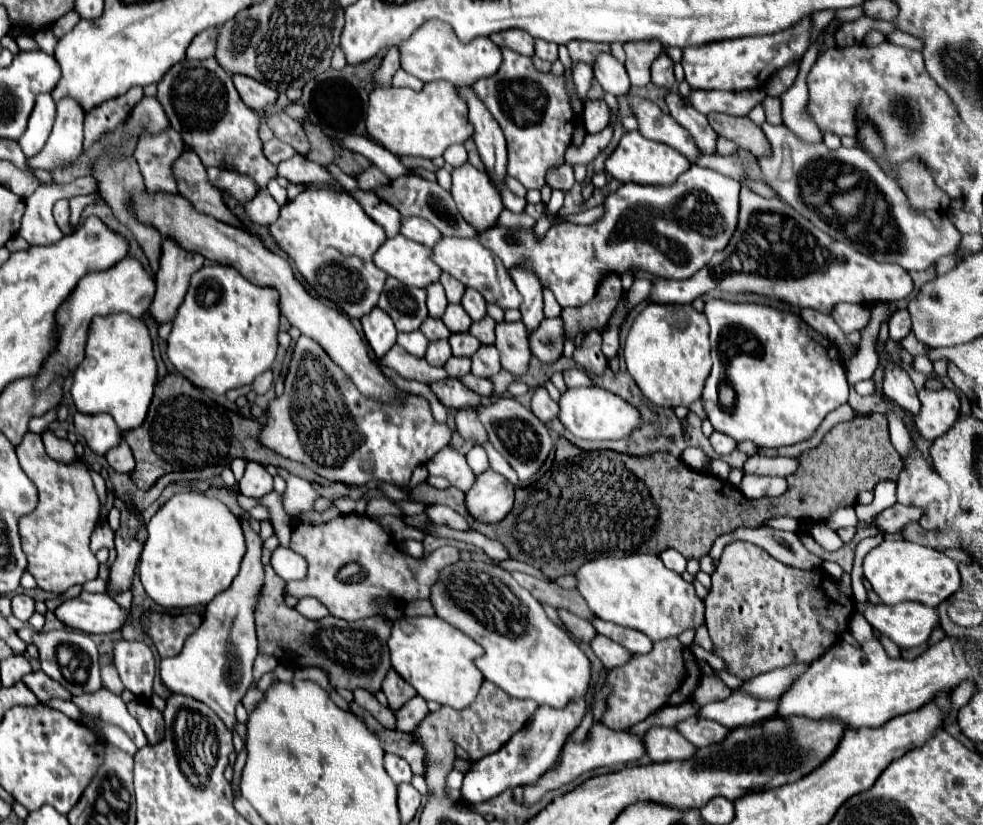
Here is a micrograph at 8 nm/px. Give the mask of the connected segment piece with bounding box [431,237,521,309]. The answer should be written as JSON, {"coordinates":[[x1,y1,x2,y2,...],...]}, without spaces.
{"coordinates":[[441,237,435,243,435,247,431,249,431,259,441,267,441,271,459,279,465,287,479,291,487,303,495,303,501,309,519,309,521,295,519,295,511,275,505,271,505,267,501,267,501,263,497,263,497,257,489,249,481,247,477,237,473,237,473,239]]}

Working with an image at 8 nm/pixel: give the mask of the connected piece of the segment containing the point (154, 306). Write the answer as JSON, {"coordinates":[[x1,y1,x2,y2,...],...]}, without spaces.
{"coordinates":[[171,239,163,241,159,271,155,273,157,293,149,307,149,315,157,321,157,325,167,323,175,317,175,311,187,293,191,275,199,271,203,263,205,259,201,255,181,251,181,247,177,247]]}

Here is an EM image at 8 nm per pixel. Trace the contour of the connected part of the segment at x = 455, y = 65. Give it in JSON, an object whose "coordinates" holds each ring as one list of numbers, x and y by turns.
{"coordinates":[[437,19,427,21,409,39,401,41,397,49,401,55,401,69,419,77,423,83,443,79,453,85,473,85,477,79,493,75,503,61,499,47,489,37,477,37,469,43,461,43,453,29]]}

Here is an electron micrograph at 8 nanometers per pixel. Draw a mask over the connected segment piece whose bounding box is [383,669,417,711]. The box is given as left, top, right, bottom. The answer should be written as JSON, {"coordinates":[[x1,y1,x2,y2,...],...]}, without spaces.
{"coordinates":[[393,669,389,671,389,675,385,677,385,683,383,683,383,693,387,695,387,701,389,701,389,707,393,711,401,709,403,703,407,703,409,699,413,699,417,695,417,691,405,683,405,679,401,679]]}

